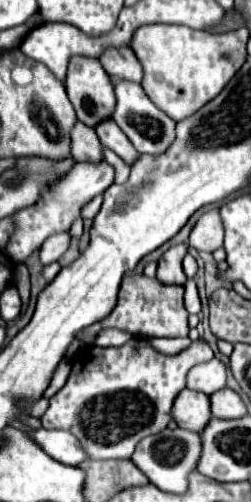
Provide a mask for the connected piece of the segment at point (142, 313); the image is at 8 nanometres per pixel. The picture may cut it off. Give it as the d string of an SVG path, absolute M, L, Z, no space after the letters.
M144 273L126 275L120 285L120 295L114 311L105 319L78 333L78 339L93 345L102 329L118 328L132 335L146 337L188 337L188 313L184 309L184 287L164 285L158 279L150 279Z

